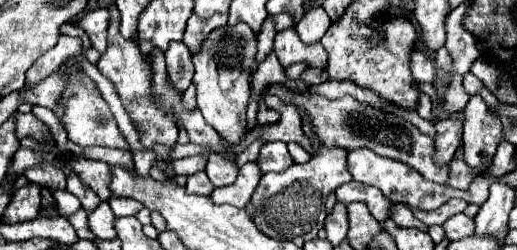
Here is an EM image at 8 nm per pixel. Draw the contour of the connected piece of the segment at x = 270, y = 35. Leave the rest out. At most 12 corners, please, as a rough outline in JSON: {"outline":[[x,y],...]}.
{"outline":[[268,18],[258,34],[256,62],[264,62],[272,52],[276,36],[274,22]]}

